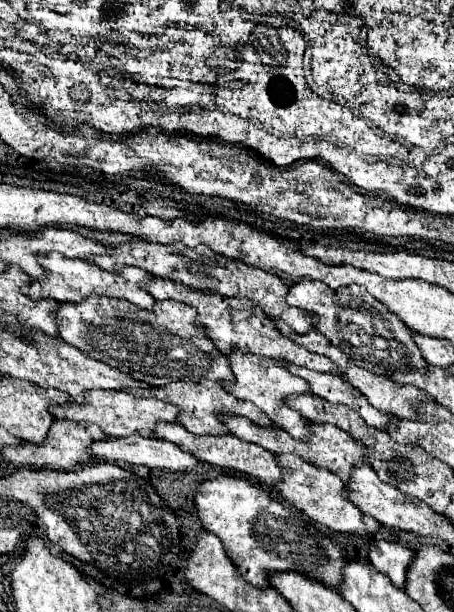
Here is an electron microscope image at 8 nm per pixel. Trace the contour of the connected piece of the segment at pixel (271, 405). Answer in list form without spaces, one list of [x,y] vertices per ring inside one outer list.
[[[232,351],[226,355],[226,359],[234,373],[232,383],[224,381],[226,391],[230,391],[232,395],[238,395],[240,399],[250,399],[274,423],[274,427],[284,429],[292,437],[300,439],[300,437],[310,435],[304,417],[298,415],[298,411],[292,411],[290,407],[286,407],[286,403],[284,403],[284,397],[290,393],[310,393],[310,387],[306,387],[304,379],[290,375],[290,371],[276,365],[274,359],[266,359],[266,357],[258,357],[258,355],[250,355],[250,353],[242,353],[242,351]]]

